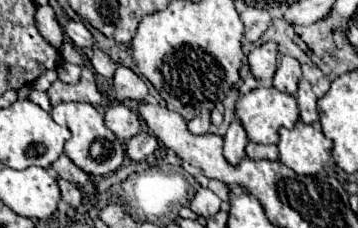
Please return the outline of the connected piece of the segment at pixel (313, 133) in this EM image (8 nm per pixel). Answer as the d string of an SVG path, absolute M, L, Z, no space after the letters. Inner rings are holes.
M302 121L294 129L280 129L280 161L298 175L318 175L332 155L332 141Z

